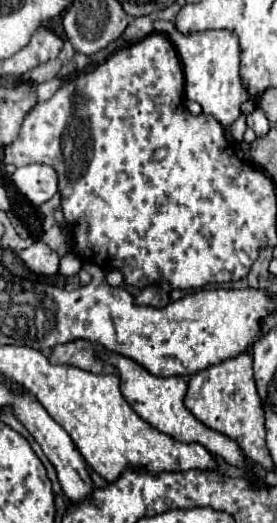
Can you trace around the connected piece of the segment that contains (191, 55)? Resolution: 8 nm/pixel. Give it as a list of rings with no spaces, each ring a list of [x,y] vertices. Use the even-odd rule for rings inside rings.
[[[141,16],[141,18],[133,18],[133,22],[125,28],[125,32],[121,34],[121,38],[113,40],[107,48],[103,48],[97,54],[89,56],[89,60],[93,64],[99,64],[115,48],[119,48],[123,42],[141,40],[141,38],[149,36],[151,32],[169,34],[171,42],[175,44],[175,48],[179,52],[179,58],[183,62],[186,99],[201,104],[203,106],[202,111],[217,118],[217,122],[221,122],[223,126],[229,126],[231,122],[235,122],[237,116],[241,114],[241,104],[249,98],[249,94],[239,84],[239,78],[237,78],[241,50],[239,50],[237,36],[229,30],[203,30],[203,32],[193,32],[193,34],[181,34],[181,32],[177,32],[177,28],[173,26],[173,22],[169,22],[169,20],[153,20],[151,16]],[[225,96],[233,96],[233,98],[225,98]]]

